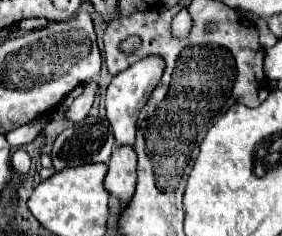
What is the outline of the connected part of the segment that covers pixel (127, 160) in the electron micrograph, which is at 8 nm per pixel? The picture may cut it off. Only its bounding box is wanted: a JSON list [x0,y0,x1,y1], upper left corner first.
[104,145,136,203]

